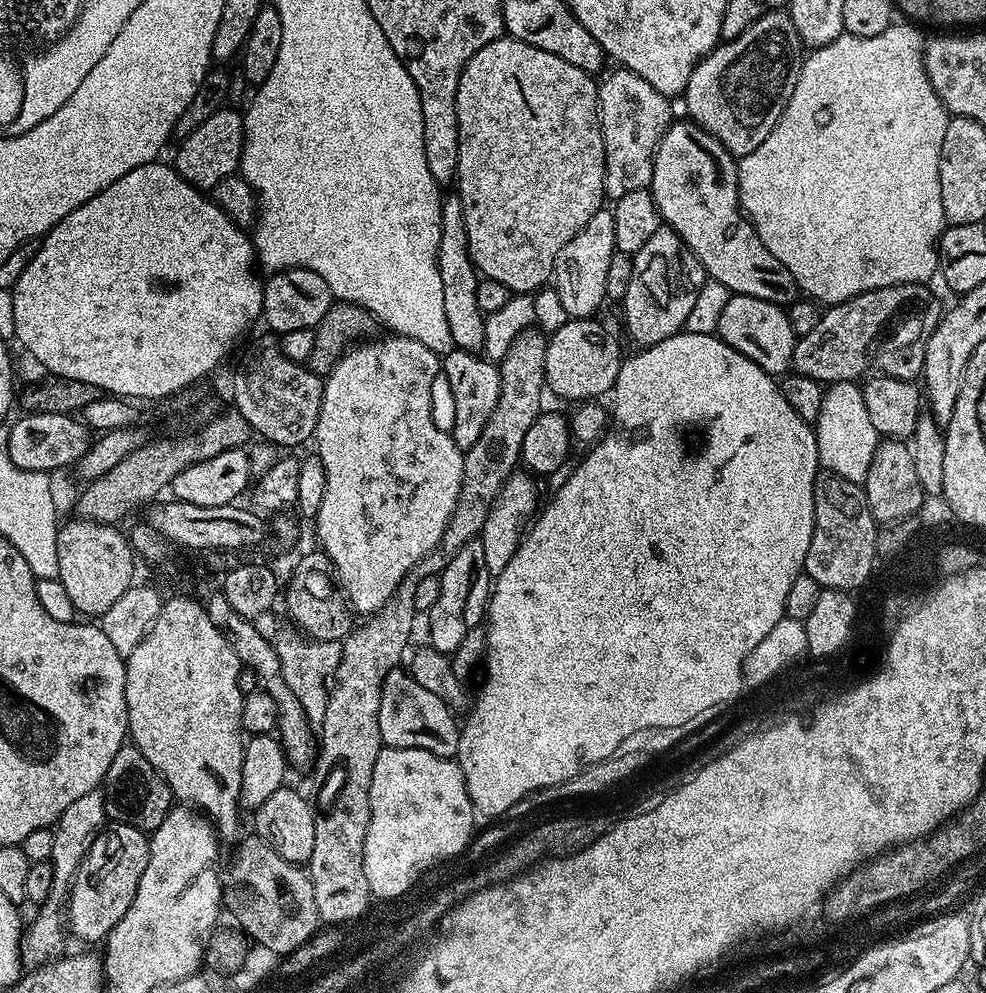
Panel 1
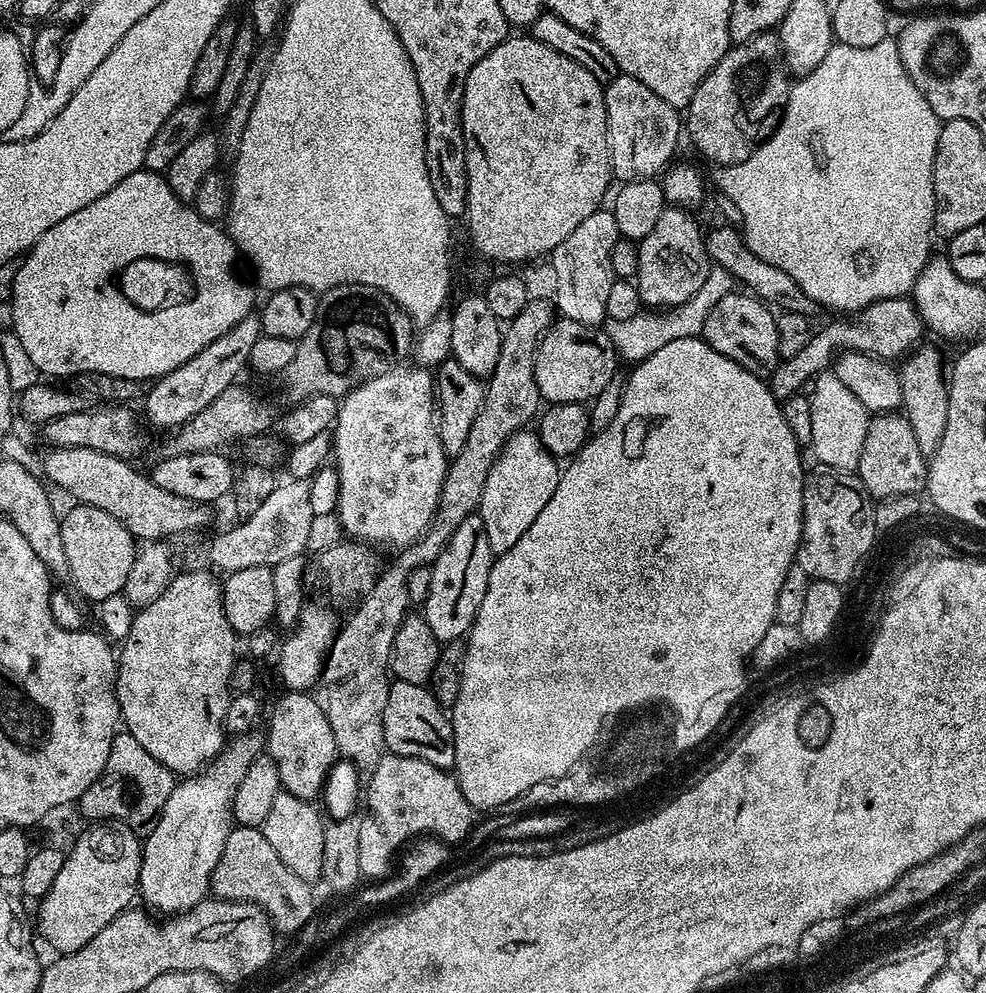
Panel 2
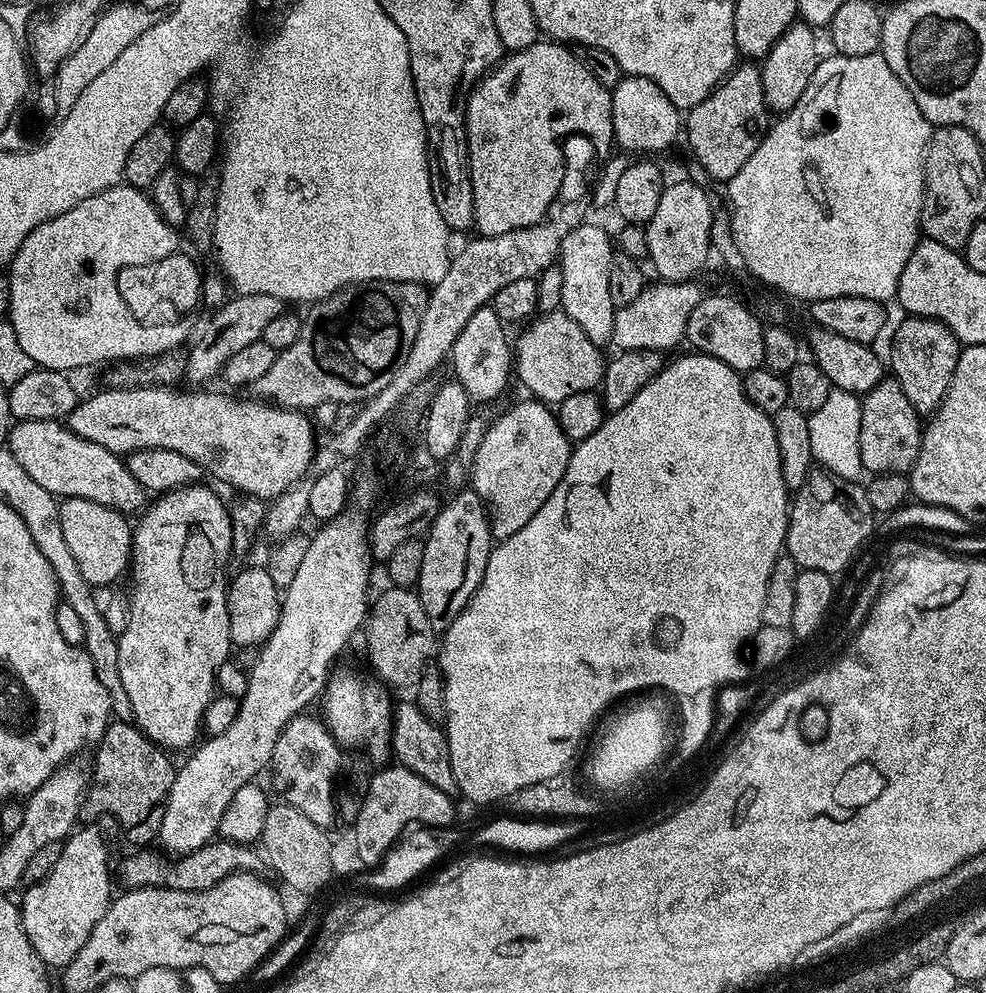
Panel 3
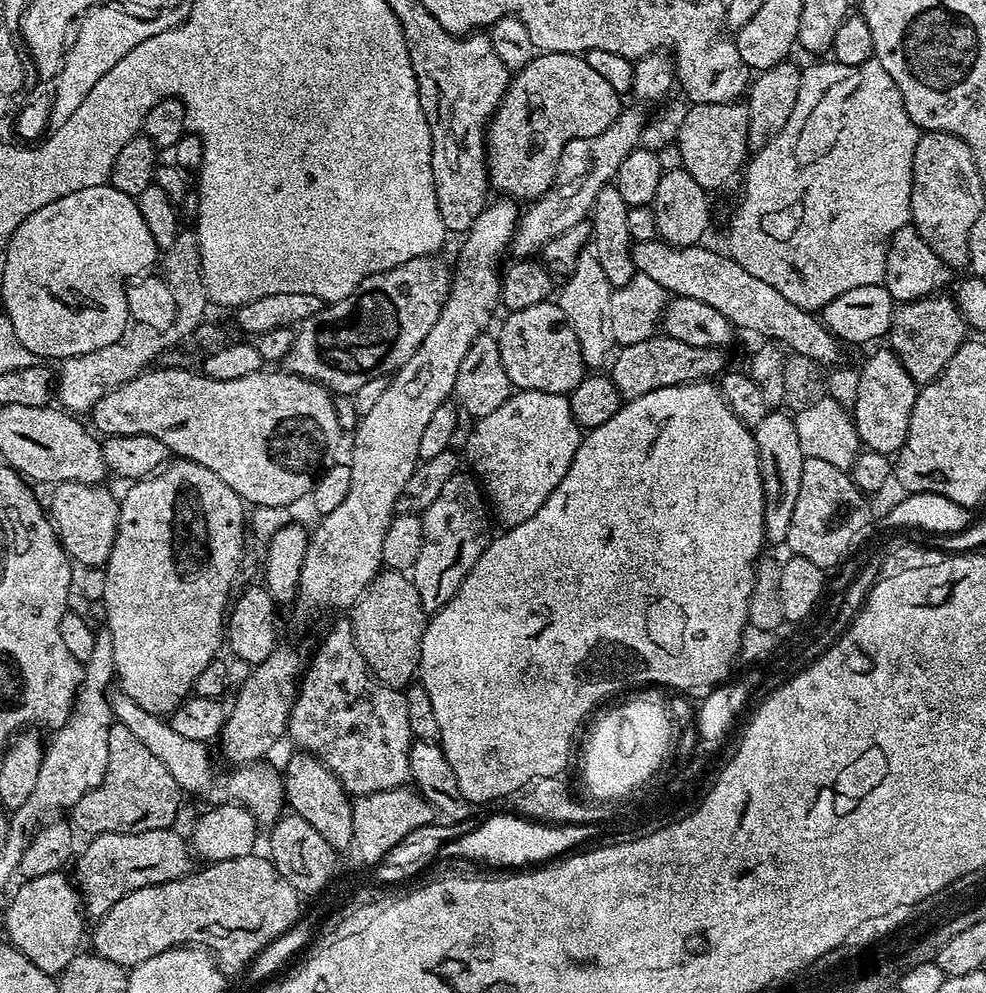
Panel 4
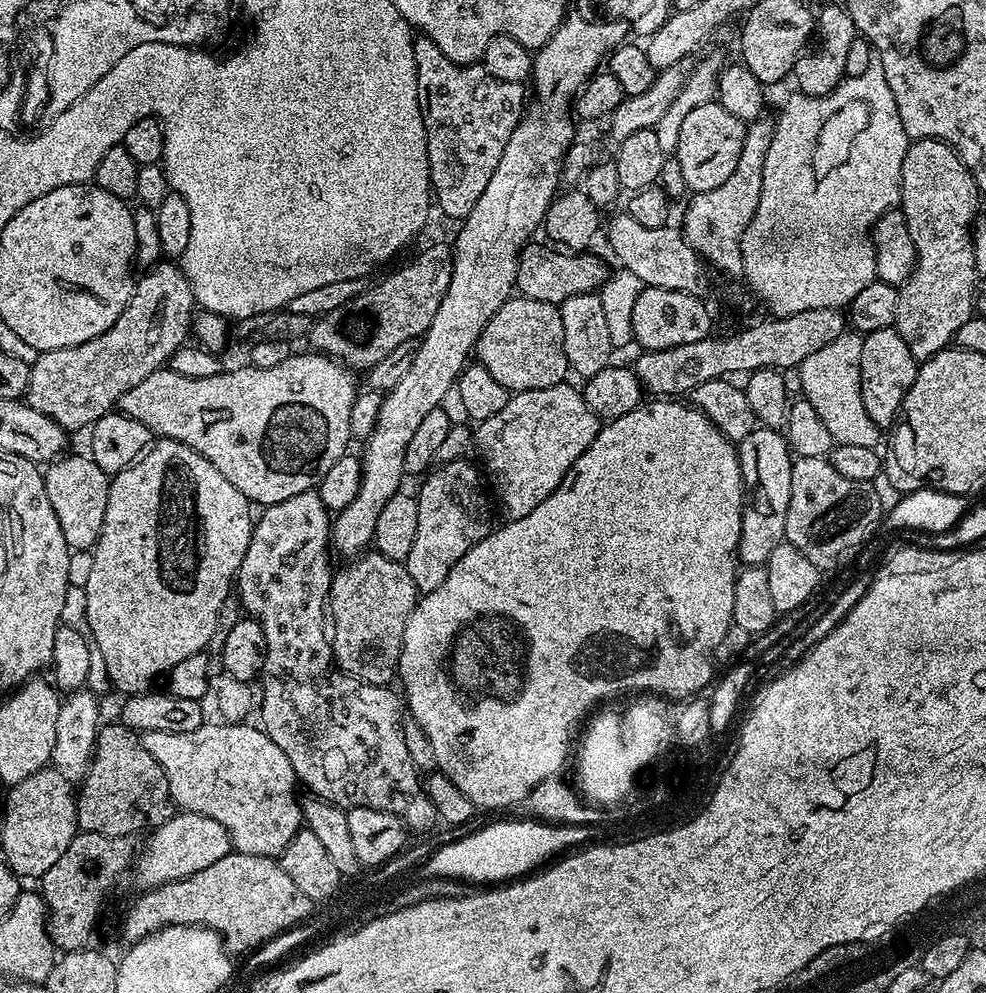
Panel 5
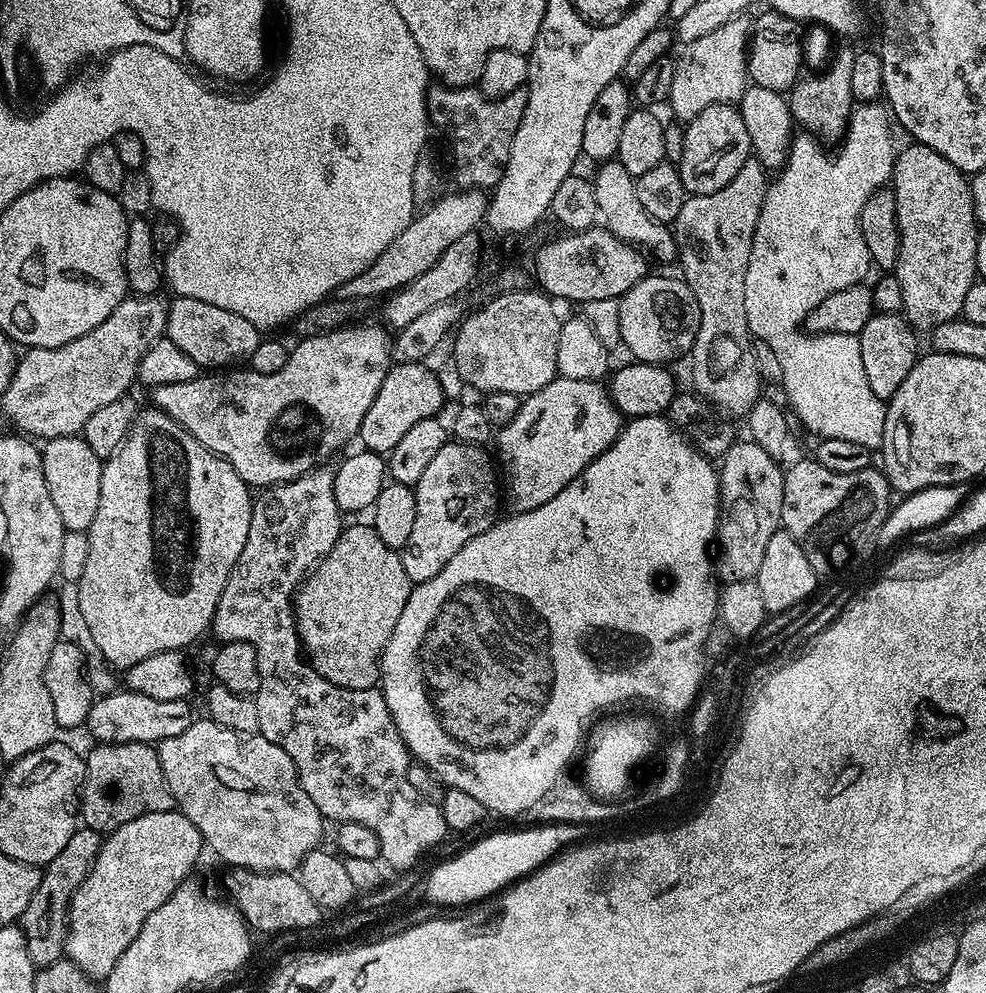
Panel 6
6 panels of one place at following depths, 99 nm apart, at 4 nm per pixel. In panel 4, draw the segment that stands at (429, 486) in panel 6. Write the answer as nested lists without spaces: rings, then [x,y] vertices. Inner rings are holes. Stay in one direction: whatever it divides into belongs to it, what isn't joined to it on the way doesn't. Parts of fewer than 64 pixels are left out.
[[[467,475],[452,476],[450,482],[442,486],[438,498],[434,498],[432,505],[422,514],[422,550],[418,553],[418,562],[412,567],[410,579],[428,614],[442,610],[442,606],[458,594],[458,586],[462,586],[474,562],[478,562],[480,555],[488,549],[488,541],[493,535],[488,525],[490,508],[485,493],[475,475]]]

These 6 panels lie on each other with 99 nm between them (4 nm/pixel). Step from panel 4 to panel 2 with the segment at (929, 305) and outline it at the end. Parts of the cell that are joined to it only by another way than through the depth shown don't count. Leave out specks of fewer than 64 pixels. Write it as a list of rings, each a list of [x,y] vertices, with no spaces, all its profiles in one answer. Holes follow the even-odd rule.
[[[926,344],[903,357],[898,371],[902,382],[903,415],[908,417],[910,427],[914,430],[918,450],[922,450],[925,458],[930,458],[938,450],[942,442],[942,434],[946,434],[946,414],[950,414],[950,398],[948,397],[949,377],[946,375],[946,360],[944,364],[939,350],[932,344]]]

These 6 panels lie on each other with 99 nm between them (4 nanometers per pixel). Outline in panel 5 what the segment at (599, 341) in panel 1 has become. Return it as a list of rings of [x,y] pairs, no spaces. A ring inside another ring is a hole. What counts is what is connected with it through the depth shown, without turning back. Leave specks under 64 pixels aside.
[[[519,294],[513,295],[511,300],[508,300],[496,311],[494,318],[490,318],[490,322],[486,322],[482,334],[476,339],[474,352],[478,357],[478,363],[486,370],[490,370],[490,374],[498,382],[502,382],[502,386],[512,394],[526,390],[542,390],[546,386],[562,384],[570,376],[564,339],[562,338],[562,318],[559,307]]]

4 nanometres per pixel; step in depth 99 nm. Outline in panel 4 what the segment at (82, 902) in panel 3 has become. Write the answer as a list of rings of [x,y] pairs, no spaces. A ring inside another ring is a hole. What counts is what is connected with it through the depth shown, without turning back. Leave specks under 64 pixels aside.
[[[63,871],[33,876],[23,881],[24,885],[12,896],[8,909],[4,912],[4,932],[9,944],[13,944],[38,970],[55,977],[81,951],[80,939],[84,936],[86,913],[82,907],[79,891],[71,879],[64,877]]]

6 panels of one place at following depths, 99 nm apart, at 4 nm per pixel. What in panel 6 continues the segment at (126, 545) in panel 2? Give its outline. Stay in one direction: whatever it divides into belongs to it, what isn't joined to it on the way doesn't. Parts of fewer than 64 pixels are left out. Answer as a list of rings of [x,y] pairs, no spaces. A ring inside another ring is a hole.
[[[77,434],[44,440],[40,457],[46,490],[50,490],[50,499],[54,501],[65,529],[69,532],[87,533],[88,527],[94,522],[94,513],[98,510],[98,490],[102,490],[104,465],[98,454],[86,446],[83,435]]]

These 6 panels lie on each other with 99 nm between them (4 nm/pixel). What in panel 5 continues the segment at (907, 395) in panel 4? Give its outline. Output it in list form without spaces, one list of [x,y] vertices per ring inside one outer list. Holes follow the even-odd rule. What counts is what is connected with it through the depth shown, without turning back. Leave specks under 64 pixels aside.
[[[895,327],[874,330],[863,337],[860,367],[862,406],[866,406],[868,416],[874,418],[882,430],[891,429],[895,425],[906,394],[910,386],[914,386],[917,367],[918,361],[914,354],[910,354],[910,346],[902,342],[902,334],[898,334]]]

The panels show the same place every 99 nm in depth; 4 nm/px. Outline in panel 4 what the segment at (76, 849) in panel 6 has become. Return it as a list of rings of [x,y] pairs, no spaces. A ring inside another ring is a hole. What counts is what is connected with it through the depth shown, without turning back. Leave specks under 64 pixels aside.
[[[170,827],[134,834],[103,832],[101,836],[91,837],[87,841],[89,844],[81,850],[80,857],[76,860],[76,876],[74,875],[74,883],[79,891],[85,913],[92,918],[102,917],[110,910],[110,906],[114,906],[114,902],[126,898],[126,894],[130,894],[134,890],[142,890],[146,886],[174,882],[193,871],[194,853],[189,841],[185,837],[183,840],[176,831],[175,827]]]

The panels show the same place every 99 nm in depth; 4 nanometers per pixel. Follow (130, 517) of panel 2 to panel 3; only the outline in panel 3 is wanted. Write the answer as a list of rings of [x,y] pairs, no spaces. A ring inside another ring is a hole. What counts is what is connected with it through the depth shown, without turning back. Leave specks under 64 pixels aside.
[[[58,420],[13,423],[6,447],[30,477],[57,498],[90,498],[90,502],[102,502],[102,506],[110,506],[125,514],[139,513],[145,507],[144,487],[134,482],[134,474],[130,474],[127,463],[117,453],[94,442],[86,442],[71,432],[67,423]]]

